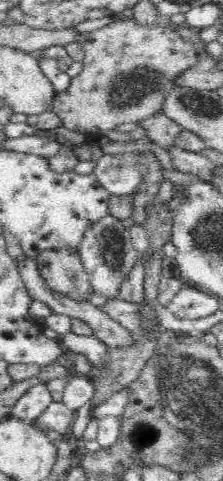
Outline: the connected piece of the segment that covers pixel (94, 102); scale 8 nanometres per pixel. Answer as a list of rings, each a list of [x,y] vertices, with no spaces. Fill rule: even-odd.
[[[114,18],[104,28],[79,34],[77,41],[84,50],[84,68],[72,78],[68,90],[53,96],[50,110],[58,114],[64,128],[86,134],[88,141],[120,124],[139,124],[161,112],[179,77],[197,66],[201,49],[196,48],[196,38],[195,44],[194,39],[182,38],[175,27],[140,25],[134,18]]]

